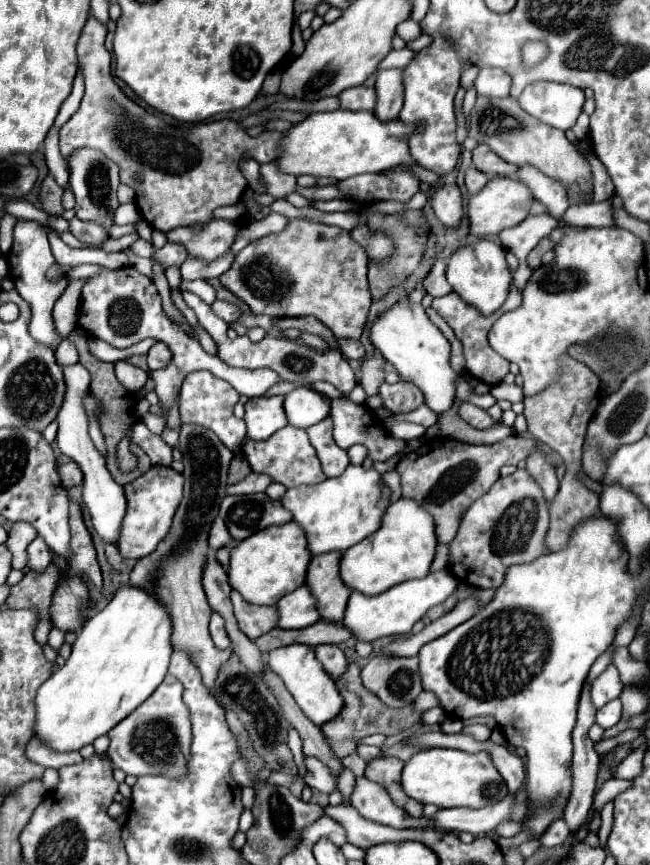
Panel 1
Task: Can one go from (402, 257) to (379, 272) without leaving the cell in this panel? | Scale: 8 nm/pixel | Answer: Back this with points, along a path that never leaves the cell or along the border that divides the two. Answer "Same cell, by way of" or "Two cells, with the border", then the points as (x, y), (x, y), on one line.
Same cell, by way of (390, 267)

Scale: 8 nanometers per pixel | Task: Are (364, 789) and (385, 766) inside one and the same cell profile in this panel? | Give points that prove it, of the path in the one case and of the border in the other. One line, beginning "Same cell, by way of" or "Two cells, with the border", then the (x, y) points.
Two cells, with the border (364, 776), (384, 787), (391, 796), (391, 799), (399, 807), (407, 811), (411, 817), (424, 817)

